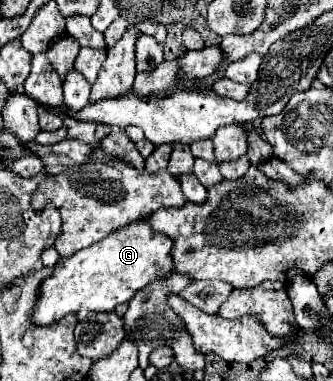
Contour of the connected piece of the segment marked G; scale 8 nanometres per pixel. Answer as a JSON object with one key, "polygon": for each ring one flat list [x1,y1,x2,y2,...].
{"polygon":[[147,220,131,222,119,228,115,234,75,252,69,258,61,258,55,270,39,286,31,320,35,326,51,326,67,314,81,310,111,312,117,304,125,304,133,294,153,280,171,272,173,262,169,256,171,240,165,234,157,234,147,226]]}

